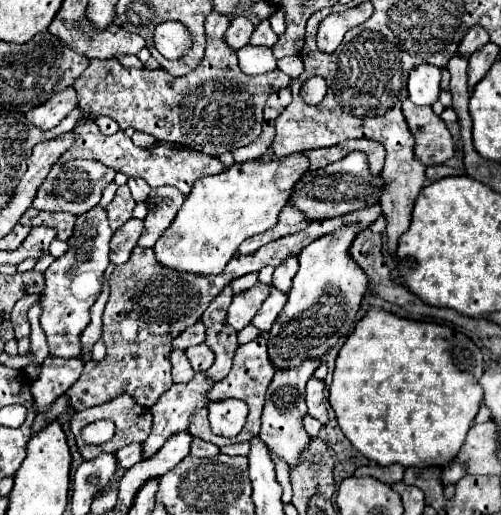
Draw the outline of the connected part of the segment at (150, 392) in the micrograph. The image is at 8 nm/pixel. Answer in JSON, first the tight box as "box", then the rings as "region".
{"box":[66,205,382,411],"region":[[[372,205],[362,213],[348,213],[346,217],[312,221],[306,229],[282,237],[278,241],[272,241],[262,249],[258,249],[254,255],[234,257],[234,261],[230,261],[230,265],[226,265],[226,269],[214,277],[182,273],[176,269],[162,267],[158,265],[152,249],[134,247],[130,259],[118,265],[110,275],[110,299],[102,315],[102,339],[106,343],[108,353],[102,361],[90,361],[84,365],[80,379],[66,393],[70,406],[75,411],[82,411],[108,402],[122,393],[130,393],[130,397],[138,405],[152,407],[154,401],[158,401],[158,397],[172,385],[170,359],[168,359],[172,351],[172,339],[180,335],[184,329],[192,327],[202,317],[210,301],[232,279],[238,279],[246,273],[260,271],[266,265],[278,267],[288,257],[298,255],[306,245],[310,245],[318,237],[336,231],[340,225],[358,223],[362,229],[366,229],[380,215],[380,211],[382,211],[380,205]]]}

